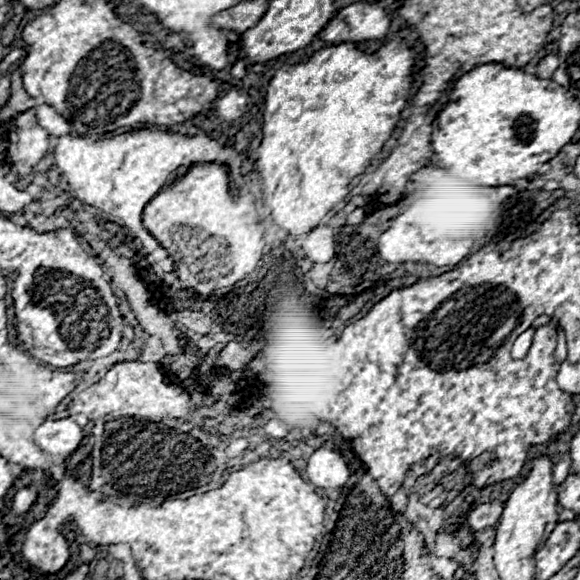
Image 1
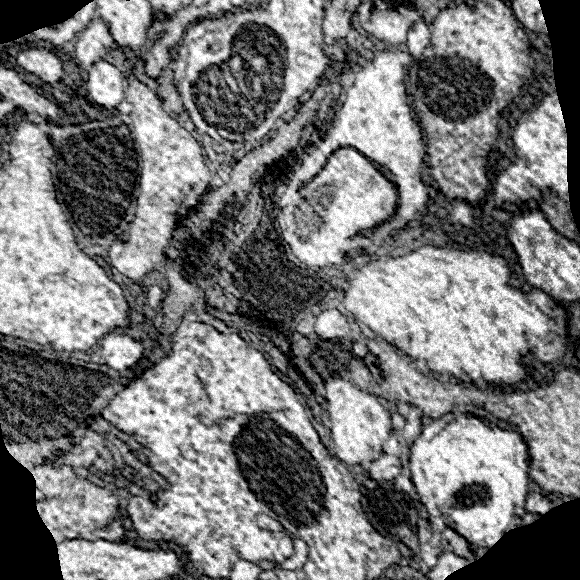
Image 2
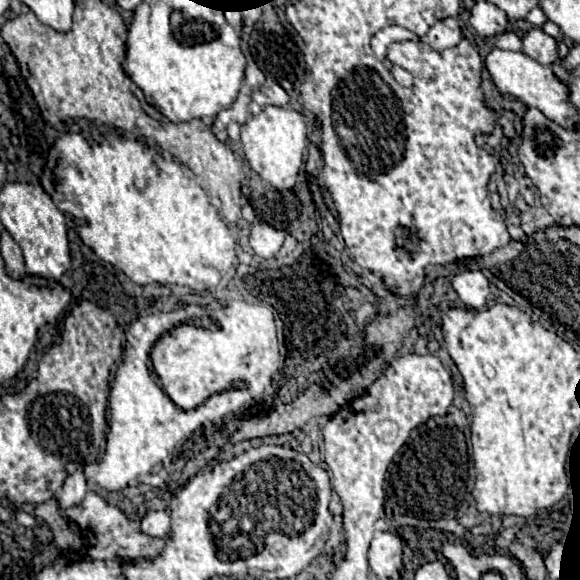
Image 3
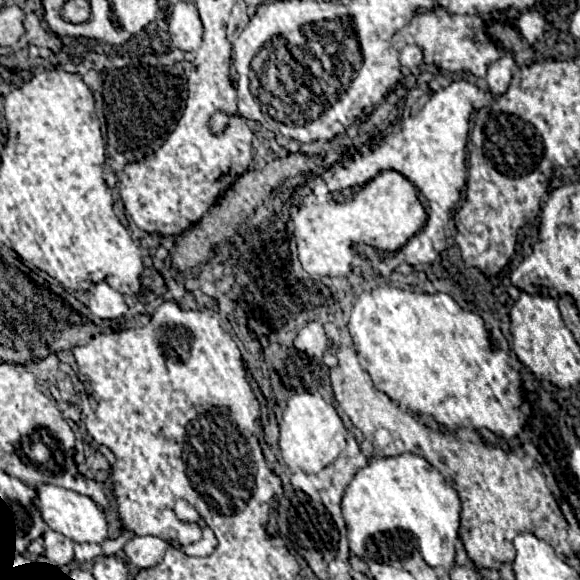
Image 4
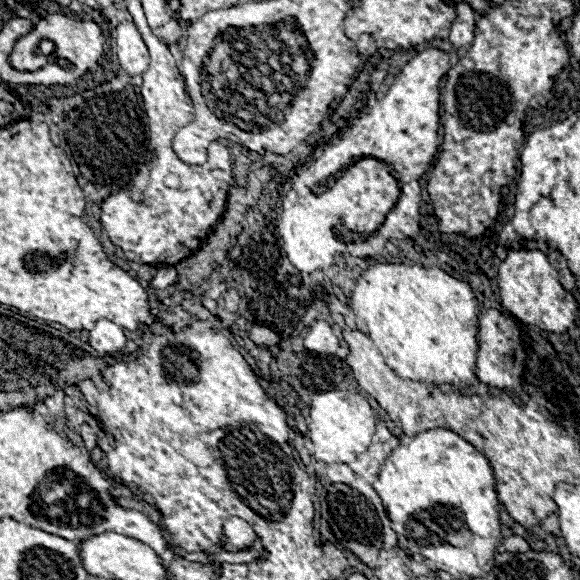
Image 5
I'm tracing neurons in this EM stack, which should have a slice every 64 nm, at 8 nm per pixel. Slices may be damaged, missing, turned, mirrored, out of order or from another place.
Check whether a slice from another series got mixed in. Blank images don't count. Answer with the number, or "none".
none

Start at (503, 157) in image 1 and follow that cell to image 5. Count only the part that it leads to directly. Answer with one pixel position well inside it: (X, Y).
(438, 481)

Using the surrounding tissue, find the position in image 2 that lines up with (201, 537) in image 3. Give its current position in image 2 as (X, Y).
(288, 34)

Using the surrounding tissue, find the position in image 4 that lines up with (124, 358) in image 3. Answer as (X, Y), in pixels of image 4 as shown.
(453, 215)

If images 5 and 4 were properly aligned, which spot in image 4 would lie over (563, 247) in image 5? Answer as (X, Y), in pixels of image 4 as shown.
(575, 301)

